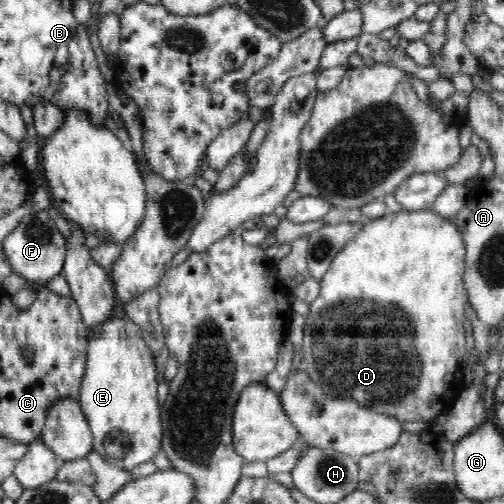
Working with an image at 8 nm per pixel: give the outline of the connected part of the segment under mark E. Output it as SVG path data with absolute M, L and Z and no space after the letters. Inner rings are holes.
M112 316L96 330L92 330L91 336L88 340L86 370L78 401L92 431L93 450L110 465L132 471L141 464L153 460L162 447L161 406L156 393L161 374L156 369L154 356L144 340L141 326L134 324L126 316Z

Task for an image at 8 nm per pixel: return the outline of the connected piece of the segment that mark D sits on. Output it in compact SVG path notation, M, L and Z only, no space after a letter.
M431 209L386 214L382 218L366 222L362 230L356 235L332 260L328 272L322 277L320 294L309 306L309 315L303 326L304 342L301 346L301 353L304 357L301 359L299 370L308 373L308 377L315 383L320 381L322 386L336 398L351 398L358 401L362 407L371 408L374 412L392 416L401 421L416 420L425 423L432 421L435 417L445 414L449 408L452 408L452 404L460 396L460 391L465 387L466 380L463 370L467 354L464 319L467 317L464 313L464 306L466 306L468 297L463 283L466 248L464 237L462 237L462 233L454 220L446 220Z

